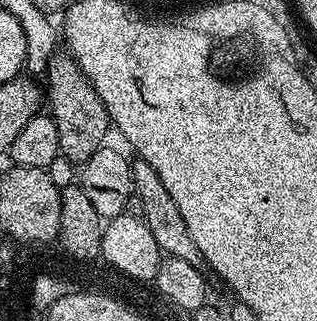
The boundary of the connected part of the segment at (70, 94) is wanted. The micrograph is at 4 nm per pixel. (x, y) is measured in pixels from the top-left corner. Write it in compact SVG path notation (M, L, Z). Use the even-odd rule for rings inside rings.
M55 53L44 73L46 100L50 102L48 108L50 116L55 120L58 128L58 142L60 155L66 157L75 166L83 166L86 160L94 156L94 152L107 141L111 122L105 105L94 88L85 78L85 74L78 68L77 62L67 53Z

